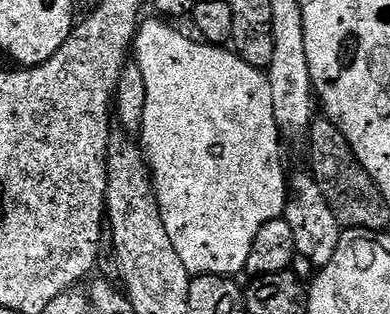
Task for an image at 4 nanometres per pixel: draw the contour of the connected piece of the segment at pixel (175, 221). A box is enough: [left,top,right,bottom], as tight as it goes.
[134,18,290,277]

